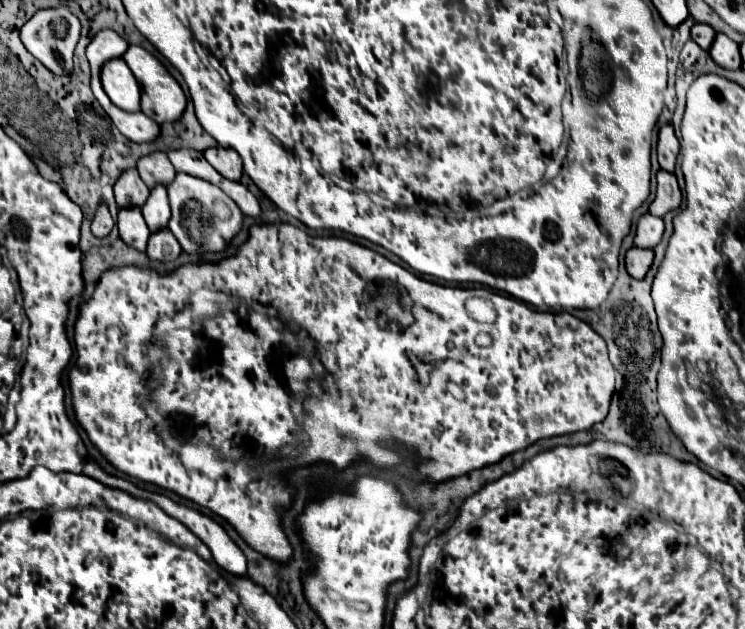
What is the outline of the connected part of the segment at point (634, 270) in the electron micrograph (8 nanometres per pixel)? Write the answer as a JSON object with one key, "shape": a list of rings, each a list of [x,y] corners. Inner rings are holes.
{"shape":[[[634,246],[626,252],[626,270],[632,278],[640,280],[650,270],[652,260],[654,260],[654,250],[640,250]]]}

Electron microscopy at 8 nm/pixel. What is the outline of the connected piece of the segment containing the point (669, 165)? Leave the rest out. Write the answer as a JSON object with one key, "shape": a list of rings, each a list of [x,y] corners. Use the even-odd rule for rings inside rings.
{"shape":[[[672,124],[662,126],[660,134],[658,134],[658,162],[664,170],[674,172],[678,150],[680,150],[680,142],[674,134],[674,126]]]}

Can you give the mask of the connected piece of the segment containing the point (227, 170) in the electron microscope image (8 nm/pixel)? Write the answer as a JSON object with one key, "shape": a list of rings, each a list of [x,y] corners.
{"shape":[[[208,148],[204,150],[206,160],[228,180],[240,180],[242,176],[242,158],[236,150],[230,148]]]}

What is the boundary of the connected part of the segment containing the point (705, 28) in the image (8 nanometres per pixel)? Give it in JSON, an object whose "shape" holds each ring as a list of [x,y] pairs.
{"shape":[[[694,24],[694,26],[692,26],[692,40],[694,40],[696,44],[700,44],[704,50],[708,50],[708,48],[712,46],[714,36],[716,36],[716,32],[714,32],[714,28],[708,26],[708,24]]]}

